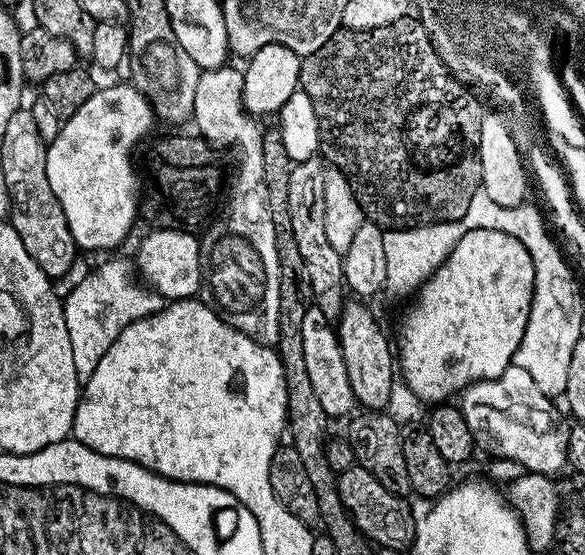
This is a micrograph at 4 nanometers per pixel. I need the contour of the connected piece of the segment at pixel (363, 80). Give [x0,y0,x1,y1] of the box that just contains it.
[300,18,486,230]

